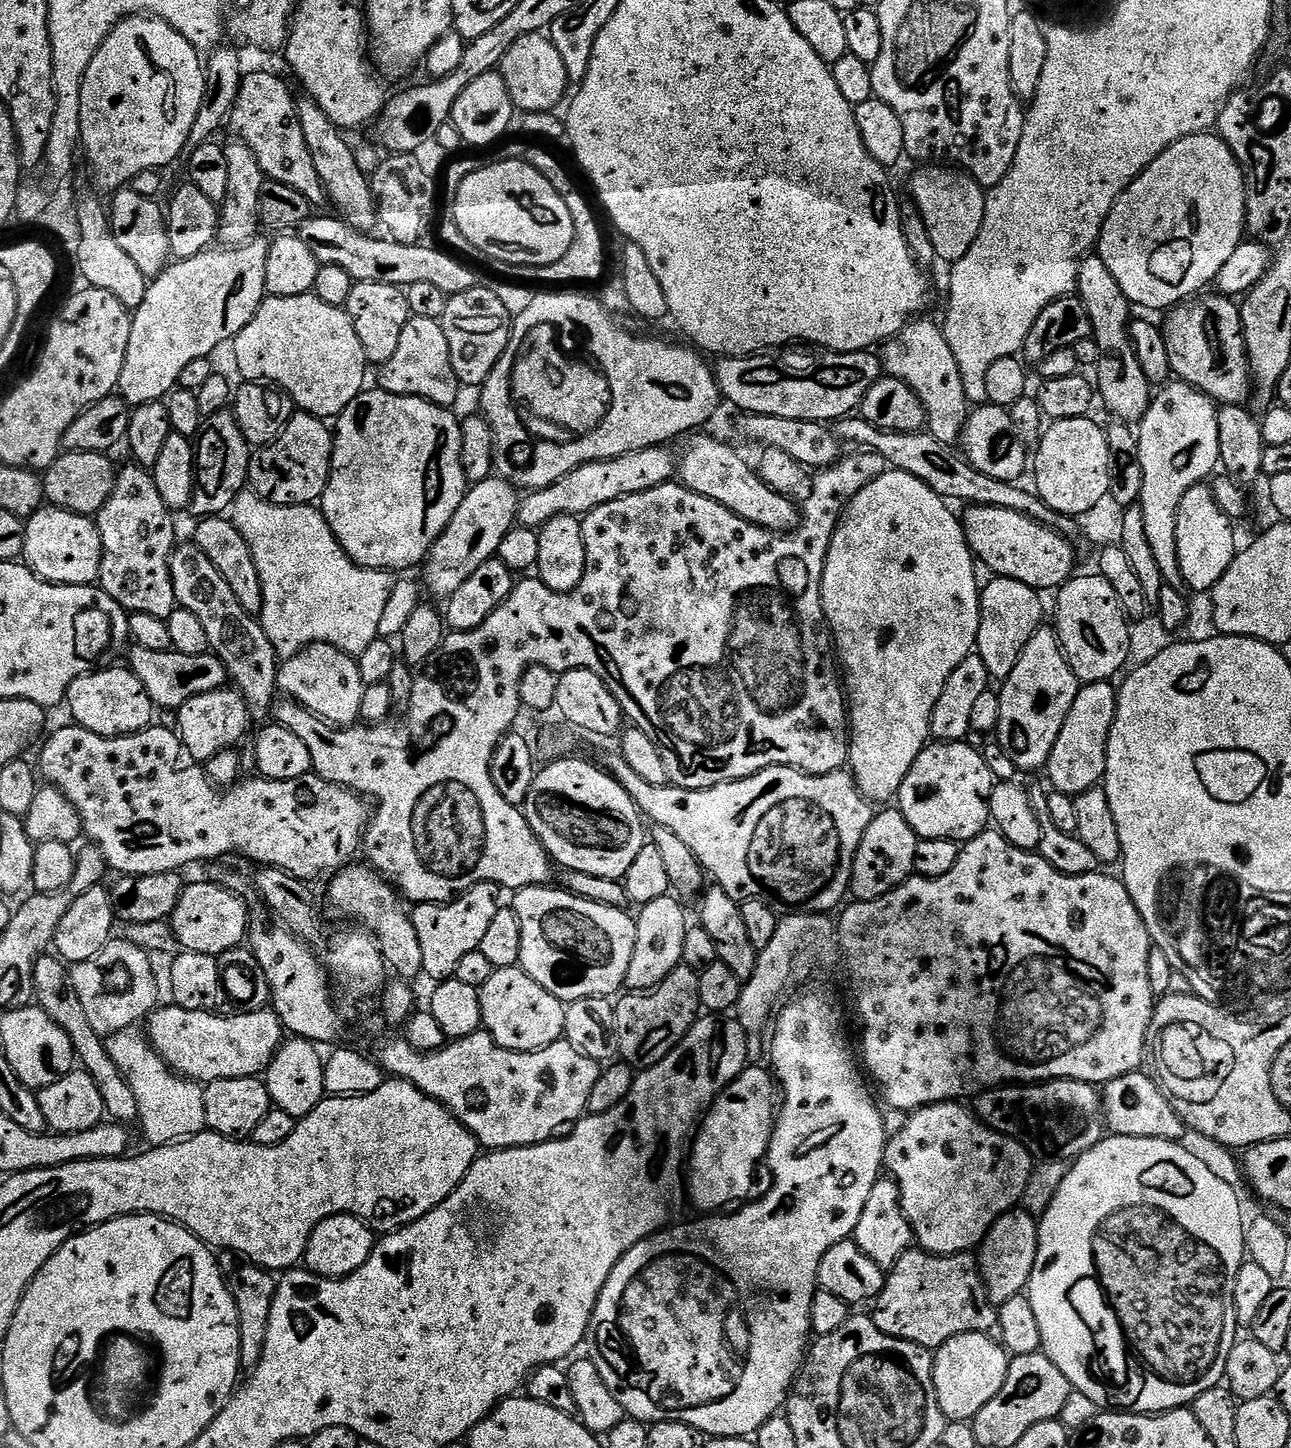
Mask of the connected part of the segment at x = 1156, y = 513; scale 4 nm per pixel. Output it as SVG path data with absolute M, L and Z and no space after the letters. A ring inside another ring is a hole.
M1169 382L1153 395L1144 419L1138 424L1138 459L1144 479L1138 503L1146 518L1146 538L1158 561L1158 570L1162 570L1165 585L1170 588L1185 587L1178 566L1178 502L1182 502L1186 490L1205 483L1220 464L1217 411L1216 401L1205 392L1183 382Z

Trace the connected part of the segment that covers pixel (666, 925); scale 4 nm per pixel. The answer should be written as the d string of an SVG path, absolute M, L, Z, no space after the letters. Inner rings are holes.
M675 895L654 898L654 902L639 909L640 916L635 917L636 937L634 954L630 958L630 970L626 970L625 985L631 991L641 992L658 986L675 968L682 964L682 945L686 939L686 930L690 920L684 917L683 903Z

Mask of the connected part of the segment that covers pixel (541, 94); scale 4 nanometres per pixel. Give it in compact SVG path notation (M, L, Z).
M544 32L526 34L526 38L518 38L518 42L514 42L514 46L510 46L506 58L502 58L498 71L500 77L506 82L506 90L510 90L513 105L521 113L555 113L556 107L560 103L562 103L561 105L565 103L570 92L566 62L562 62L562 54L558 54L558 46L554 46L551 35Z

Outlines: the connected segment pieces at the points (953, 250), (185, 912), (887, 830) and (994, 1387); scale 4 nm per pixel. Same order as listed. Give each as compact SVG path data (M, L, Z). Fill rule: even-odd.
M920 166L912 176L912 192L910 198L918 206L922 214L922 222L926 222L926 231L930 234L930 242L934 242L934 250L941 261L955 262L961 260L974 246L974 238L982 230L982 222L986 214L986 192L973 176L952 166Z
M189 883L174 906L170 923L179 947L185 952L197 952L207 956L223 957L223 952L245 943L248 934L248 908L236 893L226 890L221 884Z
M899 810L877 811L870 826L866 826L866 834L862 834L862 842L856 851L852 867L851 895L856 900L877 900L890 894L890 890L900 884L905 884L908 877L916 871L914 854L917 839L916 831Z
M983 1332L958 1334L941 1348L935 1349L932 1362L934 1390L938 1394L938 1406L945 1421L972 1421L978 1410L982 1410L982 1406L986 1406L986 1402L1002 1390L1009 1363L1010 1356L1004 1351L1004 1345L991 1340Z

